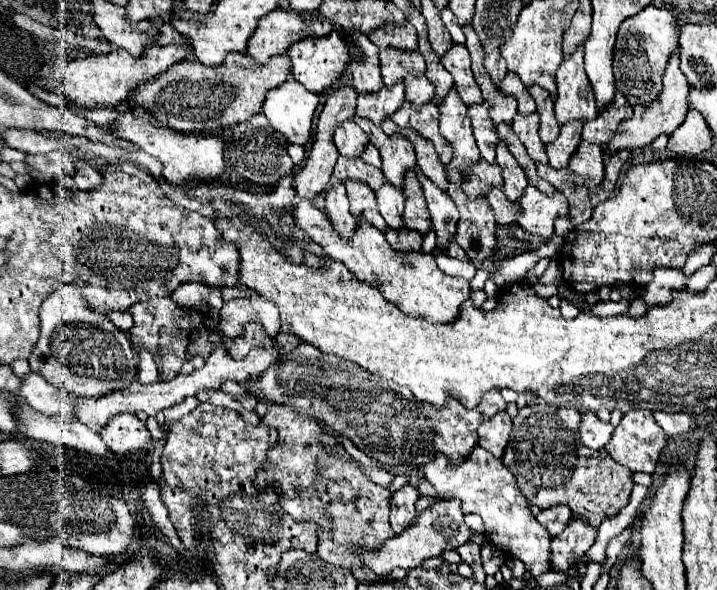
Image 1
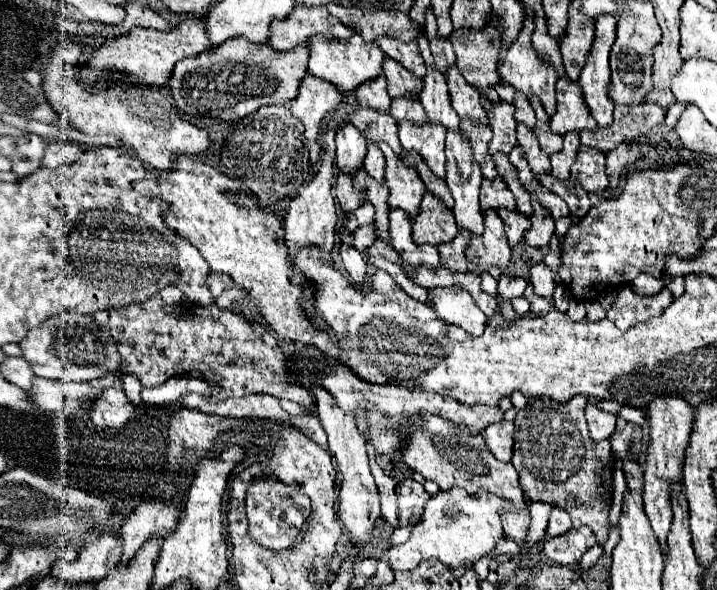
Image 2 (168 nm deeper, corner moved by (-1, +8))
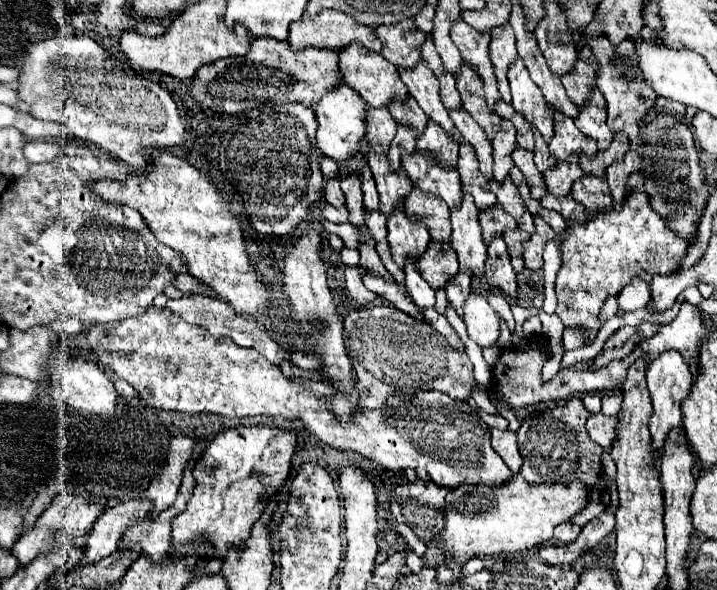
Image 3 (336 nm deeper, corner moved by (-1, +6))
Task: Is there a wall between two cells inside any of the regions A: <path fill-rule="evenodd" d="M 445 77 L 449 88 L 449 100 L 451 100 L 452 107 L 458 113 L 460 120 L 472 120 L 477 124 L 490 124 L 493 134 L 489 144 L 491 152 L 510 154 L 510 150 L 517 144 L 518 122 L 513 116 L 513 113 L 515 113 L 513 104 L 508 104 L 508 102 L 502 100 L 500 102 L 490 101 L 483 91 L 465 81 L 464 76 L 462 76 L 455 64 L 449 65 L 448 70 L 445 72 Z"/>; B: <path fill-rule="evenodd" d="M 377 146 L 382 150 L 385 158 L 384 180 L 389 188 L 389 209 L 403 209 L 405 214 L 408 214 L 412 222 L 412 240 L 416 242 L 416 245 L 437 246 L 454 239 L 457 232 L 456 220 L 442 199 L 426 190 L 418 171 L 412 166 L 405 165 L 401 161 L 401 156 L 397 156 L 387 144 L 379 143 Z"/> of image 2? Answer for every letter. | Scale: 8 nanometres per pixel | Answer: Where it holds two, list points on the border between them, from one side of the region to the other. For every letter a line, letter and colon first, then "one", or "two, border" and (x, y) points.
A: two, border (480, 91), (480, 104), (485, 110), (489, 123)
B: two, border (426, 190), (421, 197), (413, 220)

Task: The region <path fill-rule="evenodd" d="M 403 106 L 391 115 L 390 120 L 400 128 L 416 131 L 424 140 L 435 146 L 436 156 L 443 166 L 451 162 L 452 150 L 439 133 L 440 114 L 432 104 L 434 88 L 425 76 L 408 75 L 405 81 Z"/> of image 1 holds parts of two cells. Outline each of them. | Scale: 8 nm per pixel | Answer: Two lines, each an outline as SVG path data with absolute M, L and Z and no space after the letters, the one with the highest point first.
M408 75L403 83L405 84L404 102L411 103L414 108L418 109L432 99L434 88L425 76Z
M428 101L425 105L416 109L409 102L403 102L403 106L391 115L390 120L400 128L409 128L416 131L424 140L429 140L435 146L436 156L443 166L451 162L452 150L444 142L439 133L440 114L438 107Z

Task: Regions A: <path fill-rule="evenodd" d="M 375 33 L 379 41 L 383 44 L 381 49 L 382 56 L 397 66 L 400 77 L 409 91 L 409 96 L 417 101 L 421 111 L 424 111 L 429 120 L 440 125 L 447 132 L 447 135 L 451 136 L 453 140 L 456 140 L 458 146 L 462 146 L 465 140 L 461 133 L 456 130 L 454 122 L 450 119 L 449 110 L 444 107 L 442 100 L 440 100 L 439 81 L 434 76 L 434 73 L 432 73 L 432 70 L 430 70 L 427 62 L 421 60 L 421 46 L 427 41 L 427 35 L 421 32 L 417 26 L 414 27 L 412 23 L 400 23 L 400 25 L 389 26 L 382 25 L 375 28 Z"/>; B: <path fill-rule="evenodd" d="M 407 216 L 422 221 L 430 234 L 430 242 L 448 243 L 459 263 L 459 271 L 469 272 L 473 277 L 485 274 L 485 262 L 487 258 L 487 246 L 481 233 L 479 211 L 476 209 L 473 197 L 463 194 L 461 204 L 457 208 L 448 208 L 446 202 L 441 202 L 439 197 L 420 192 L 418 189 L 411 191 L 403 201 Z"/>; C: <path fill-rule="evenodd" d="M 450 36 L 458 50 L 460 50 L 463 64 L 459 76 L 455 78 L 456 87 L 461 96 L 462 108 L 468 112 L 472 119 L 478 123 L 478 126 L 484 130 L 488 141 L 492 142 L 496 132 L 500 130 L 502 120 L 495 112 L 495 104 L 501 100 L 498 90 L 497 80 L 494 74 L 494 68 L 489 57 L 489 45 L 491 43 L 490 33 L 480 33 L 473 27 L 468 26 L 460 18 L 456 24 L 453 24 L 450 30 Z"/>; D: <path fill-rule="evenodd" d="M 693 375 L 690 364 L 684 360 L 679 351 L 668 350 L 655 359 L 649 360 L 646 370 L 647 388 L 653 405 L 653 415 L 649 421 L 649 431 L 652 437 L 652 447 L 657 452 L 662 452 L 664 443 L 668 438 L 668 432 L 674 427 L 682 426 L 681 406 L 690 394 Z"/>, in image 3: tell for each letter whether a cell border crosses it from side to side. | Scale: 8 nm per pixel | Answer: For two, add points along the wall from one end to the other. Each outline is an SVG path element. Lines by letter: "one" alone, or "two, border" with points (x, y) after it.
A: two, border (421, 60), (411, 68), (397, 67)
B: two, border (450, 209), (450, 225), (450, 241)
C: two, border (463, 63), (469, 64), (479, 76), (486, 106), (490, 111), (494, 112)
D: one

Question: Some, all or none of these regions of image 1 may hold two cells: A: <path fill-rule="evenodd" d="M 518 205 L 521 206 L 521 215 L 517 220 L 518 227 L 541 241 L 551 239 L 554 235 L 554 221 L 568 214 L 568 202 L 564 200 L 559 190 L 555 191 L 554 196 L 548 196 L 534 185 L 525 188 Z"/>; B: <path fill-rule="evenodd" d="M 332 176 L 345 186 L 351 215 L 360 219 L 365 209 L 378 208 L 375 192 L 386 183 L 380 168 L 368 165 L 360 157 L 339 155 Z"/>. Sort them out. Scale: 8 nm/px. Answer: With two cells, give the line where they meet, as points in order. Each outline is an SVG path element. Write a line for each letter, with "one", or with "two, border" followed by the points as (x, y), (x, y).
A: one
B: two, border (341, 183), (346, 179), (362, 181), (374, 192)

